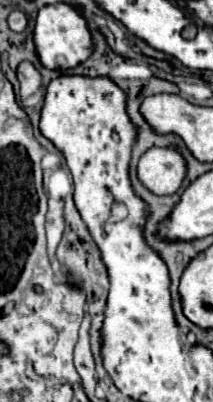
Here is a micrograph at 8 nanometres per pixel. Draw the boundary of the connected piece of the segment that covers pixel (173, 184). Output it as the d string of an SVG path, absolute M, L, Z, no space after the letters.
M152 147L140 157L136 175L154 195L172 195L182 185L186 163L176 149Z

